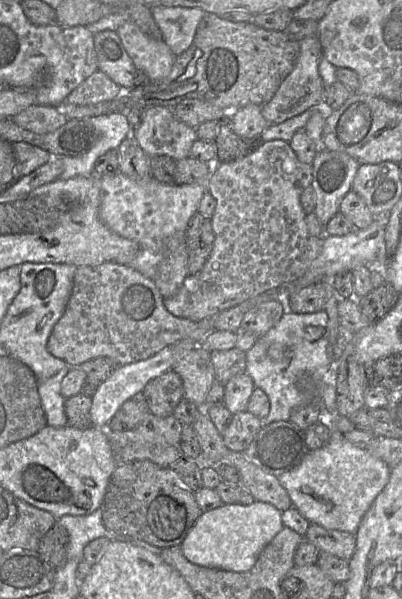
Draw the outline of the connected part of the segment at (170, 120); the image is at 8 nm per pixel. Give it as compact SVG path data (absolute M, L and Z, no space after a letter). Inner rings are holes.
M167 106L147 107L140 124L132 130L132 135L148 156L169 156L175 161L190 156L191 147L198 139L196 128L179 120L172 108Z

